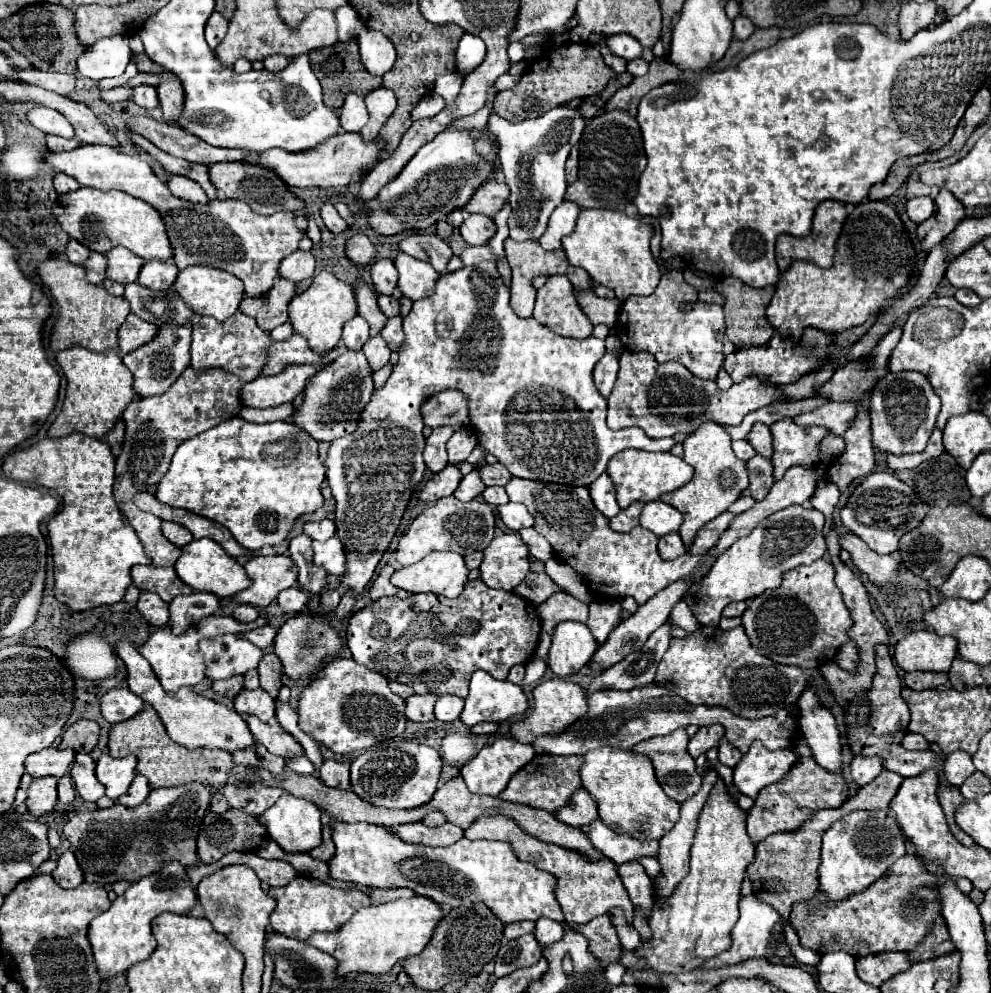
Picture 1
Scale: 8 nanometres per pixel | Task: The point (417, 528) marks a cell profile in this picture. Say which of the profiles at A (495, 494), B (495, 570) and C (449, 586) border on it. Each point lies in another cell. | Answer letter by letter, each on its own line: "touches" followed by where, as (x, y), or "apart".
A: touches (490, 504)
B: touches (488, 543)
C: touches (431, 552)

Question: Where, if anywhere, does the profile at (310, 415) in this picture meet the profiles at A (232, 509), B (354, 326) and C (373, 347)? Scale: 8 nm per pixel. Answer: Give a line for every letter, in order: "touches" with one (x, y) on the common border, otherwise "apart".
A: touches (304, 430)
B: touches (354, 350)
C: touches (367, 360)

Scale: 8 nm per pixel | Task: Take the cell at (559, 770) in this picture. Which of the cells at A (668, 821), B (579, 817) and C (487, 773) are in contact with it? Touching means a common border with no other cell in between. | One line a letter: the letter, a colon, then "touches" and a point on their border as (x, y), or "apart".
A: touches (579, 772)
B: touches (567, 801)
C: touches (515, 774)

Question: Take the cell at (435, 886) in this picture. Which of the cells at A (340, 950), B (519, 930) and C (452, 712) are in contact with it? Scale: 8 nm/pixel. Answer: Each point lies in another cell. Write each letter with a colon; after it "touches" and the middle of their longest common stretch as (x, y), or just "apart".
A: touches (429, 899)
B: touches (520, 920)
C: apart

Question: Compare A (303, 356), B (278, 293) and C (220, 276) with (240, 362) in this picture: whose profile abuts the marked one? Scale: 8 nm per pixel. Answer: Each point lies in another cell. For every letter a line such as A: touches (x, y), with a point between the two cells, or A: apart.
A: touches (266, 358)
B: touches (255, 321)
C: touches (215, 317)

